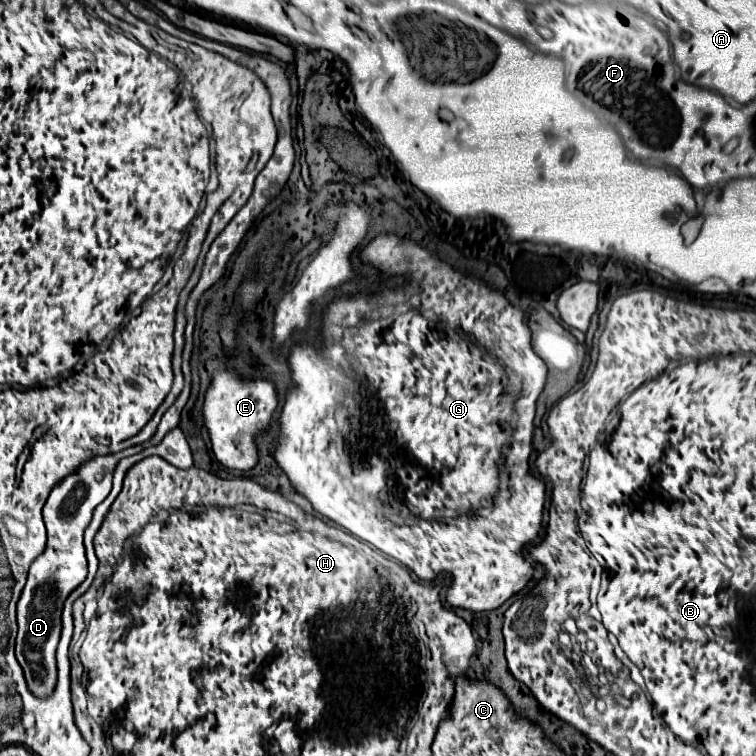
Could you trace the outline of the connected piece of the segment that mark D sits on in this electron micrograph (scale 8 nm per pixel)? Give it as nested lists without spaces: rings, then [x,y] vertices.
[[[128,451],[92,459],[76,475],[62,479],[50,493],[44,505],[44,523],[48,529],[46,551],[32,563],[26,587],[18,601],[18,637],[16,637],[16,659],[24,669],[28,689],[34,697],[48,697],[56,687],[56,647],[62,631],[62,605],[66,597],[86,579],[88,563],[84,553],[82,535],[92,519],[92,511],[100,505],[110,489],[112,475],[120,459],[128,457]]]

